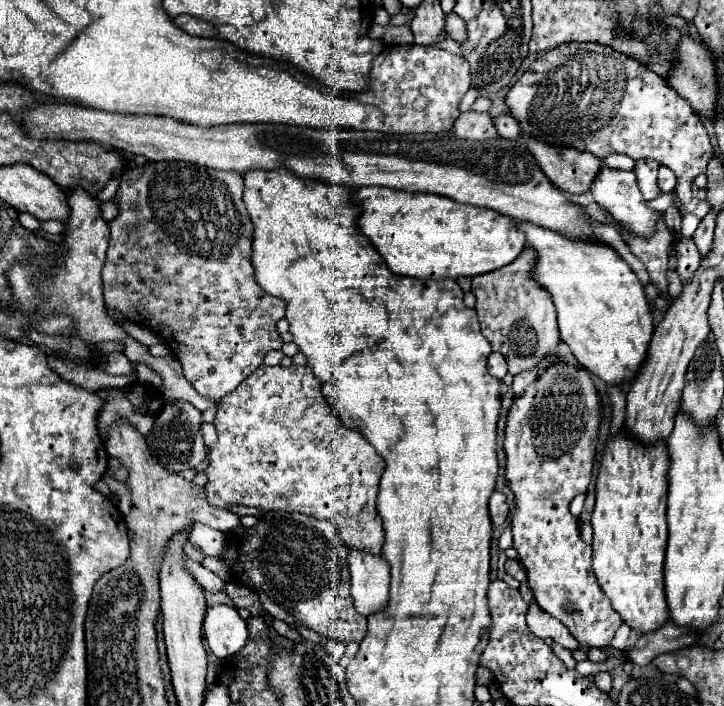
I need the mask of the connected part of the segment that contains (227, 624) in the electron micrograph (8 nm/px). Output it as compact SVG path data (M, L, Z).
M217 605L217 607L207 609L205 621L203 621L203 637L207 639L209 649L219 659L225 659L225 657L231 657L231 653L239 653L243 649L243 645L247 645L249 629L247 629L247 623L239 617L235 607L231 607L231 605Z

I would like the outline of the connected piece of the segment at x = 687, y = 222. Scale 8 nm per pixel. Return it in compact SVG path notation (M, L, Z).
M689 213L682 218L681 235L691 238L700 223L700 219L694 214Z

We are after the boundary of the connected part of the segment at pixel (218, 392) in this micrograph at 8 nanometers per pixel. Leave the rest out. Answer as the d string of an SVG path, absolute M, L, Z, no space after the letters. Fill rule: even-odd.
M185 161L147 163L123 173L115 199L119 203L119 215L109 221L111 239L103 265L107 307L121 311L127 319L157 333L181 361L185 377L195 391L221 401L263 365L263 357L269 351L281 349L283 339L275 323L285 317L287 307L285 301L271 297L255 281L255 269L251 265L253 223L243 203L243 175Z

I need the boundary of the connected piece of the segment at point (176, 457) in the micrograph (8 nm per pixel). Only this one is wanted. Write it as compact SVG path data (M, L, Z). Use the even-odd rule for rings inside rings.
M167 403L155 415L153 429L147 435L149 451L171 473L183 473L187 469L195 469L207 459L207 447L203 443L201 425L203 425L203 417L193 405L189 405L189 403L171 403L169 405Z

